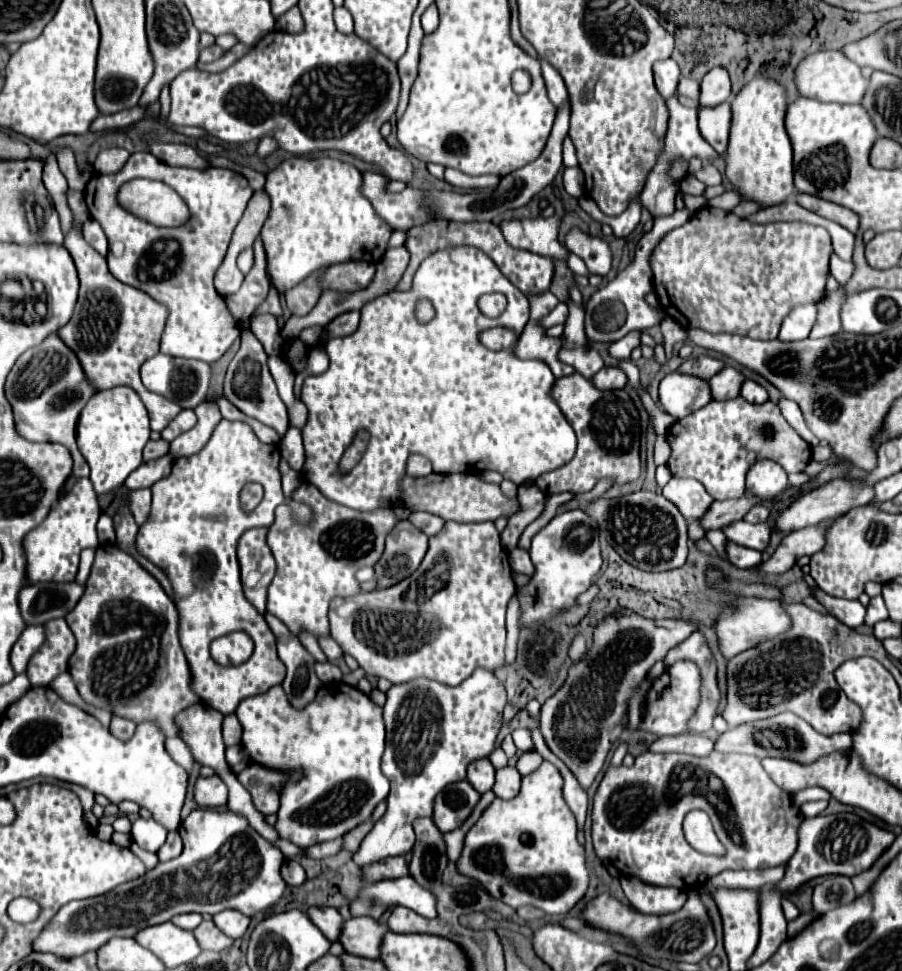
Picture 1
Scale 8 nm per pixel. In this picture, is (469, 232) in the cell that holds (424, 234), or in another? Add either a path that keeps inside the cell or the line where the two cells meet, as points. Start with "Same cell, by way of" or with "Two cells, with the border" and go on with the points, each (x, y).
Same cell, by way of (461, 230)

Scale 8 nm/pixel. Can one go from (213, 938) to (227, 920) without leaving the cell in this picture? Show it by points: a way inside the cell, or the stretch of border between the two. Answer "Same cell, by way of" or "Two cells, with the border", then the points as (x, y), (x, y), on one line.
Two cells, with the border (212, 920), (214, 922), (214, 925), (218, 927), (218, 929), (222, 931), (224, 935), (231, 937), (233, 940)

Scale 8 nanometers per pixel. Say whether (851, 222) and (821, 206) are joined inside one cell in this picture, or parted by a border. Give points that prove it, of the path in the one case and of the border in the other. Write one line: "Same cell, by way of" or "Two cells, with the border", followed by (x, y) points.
Same cell, by way of (836, 212)

